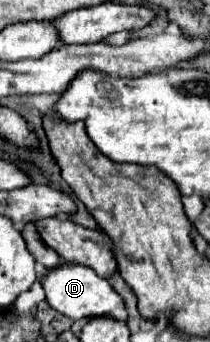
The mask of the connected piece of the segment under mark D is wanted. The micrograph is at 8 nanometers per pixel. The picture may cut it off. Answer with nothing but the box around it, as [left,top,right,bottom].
[41,261,127,321]

